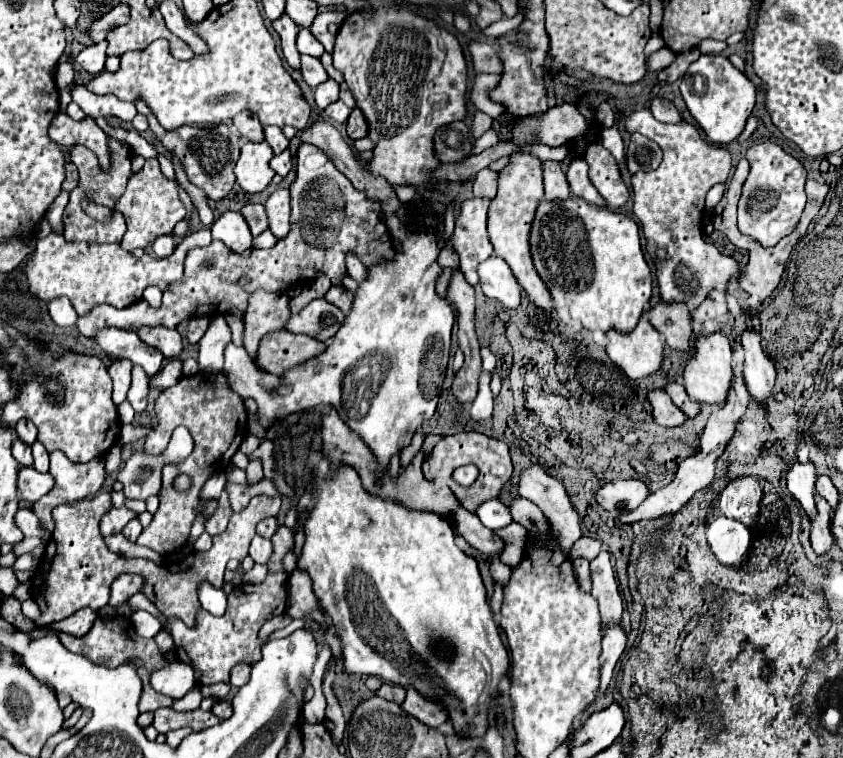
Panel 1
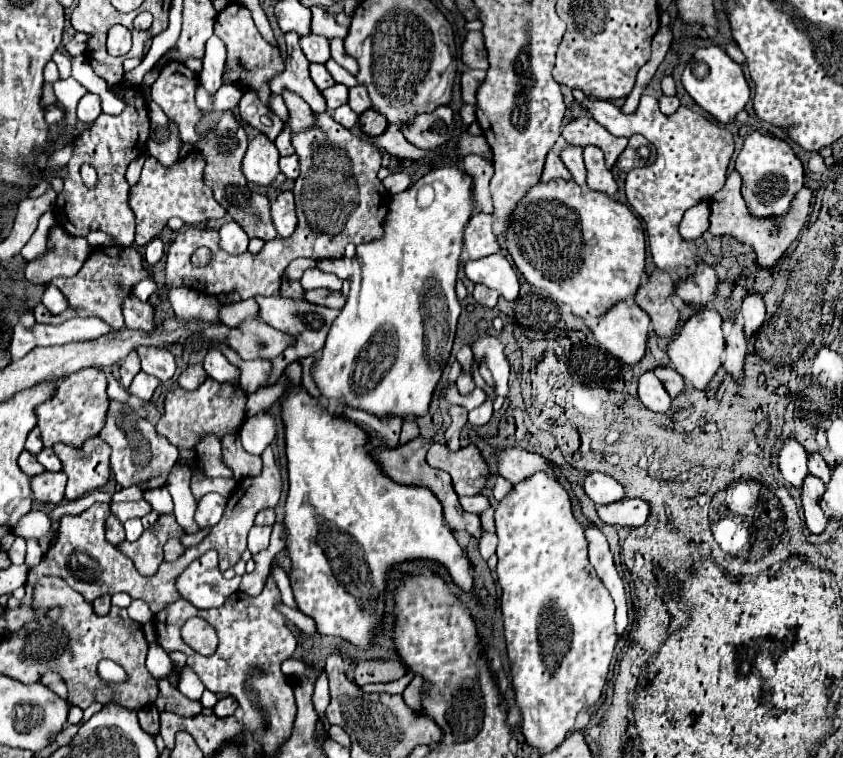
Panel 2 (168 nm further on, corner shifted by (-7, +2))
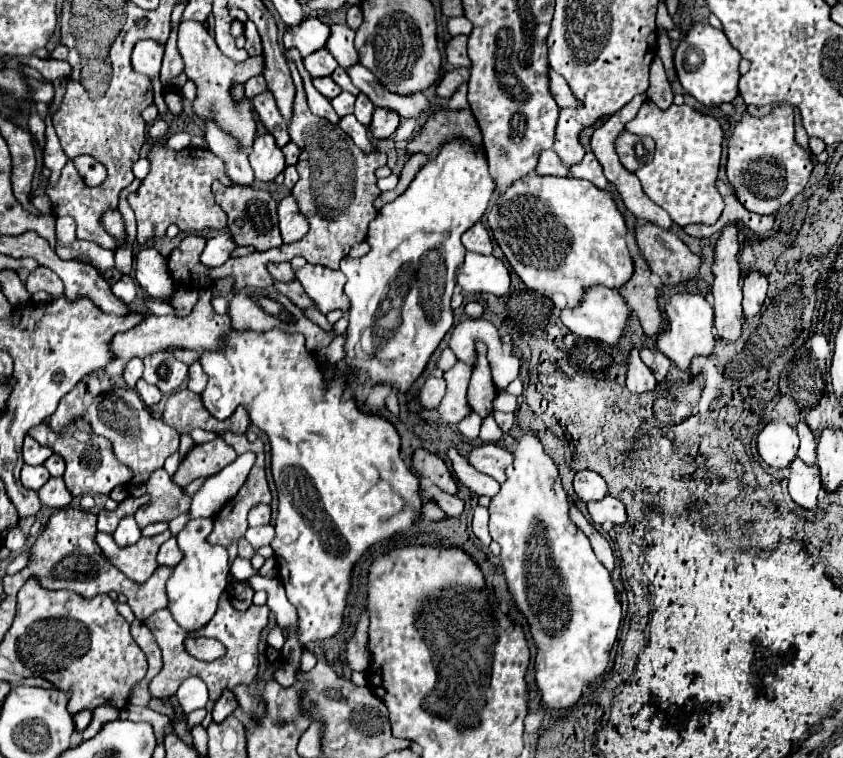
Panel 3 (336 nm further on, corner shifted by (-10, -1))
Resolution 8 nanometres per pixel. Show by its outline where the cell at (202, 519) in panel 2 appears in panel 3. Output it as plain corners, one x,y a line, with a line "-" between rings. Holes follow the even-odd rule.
196,518
176,535
177,543
184,552
184,560
174,568
174,574
168,578
166,592
168,592
168,608
174,620
186,630
198,630
212,620
218,606
218,598
226,588
228,553
223,546
210,546
207,542
213,527
212,518

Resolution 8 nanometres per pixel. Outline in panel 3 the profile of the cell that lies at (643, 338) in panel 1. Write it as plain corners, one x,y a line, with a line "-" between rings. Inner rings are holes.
604,286
588,288
580,306
562,310
562,322
566,328
570,328
574,334
578,334
582,338
600,340
600,342
606,342
608,346
620,344
620,340
624,338
626,328
630,324
630,316
632,316
632,310
628,308
626,300
620,296
620,292
604,288

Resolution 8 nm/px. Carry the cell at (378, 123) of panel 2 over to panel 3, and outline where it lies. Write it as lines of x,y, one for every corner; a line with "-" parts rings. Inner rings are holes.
376,108
370,122
370,132
374,138
390,138
396,132
398,122
400,116
396,112
390,112
386,108

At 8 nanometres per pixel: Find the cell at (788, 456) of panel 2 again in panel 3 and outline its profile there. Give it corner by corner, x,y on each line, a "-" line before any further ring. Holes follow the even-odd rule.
772,420
760,430
756,442
758,454
768,466
788,472
788,464
792,464
798,454
798,434
792,426
784,420

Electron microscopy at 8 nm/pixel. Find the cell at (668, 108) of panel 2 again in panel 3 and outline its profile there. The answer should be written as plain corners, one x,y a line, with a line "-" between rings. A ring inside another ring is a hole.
656,56
654,62
652,62
652,66
650,66
650,88
646,90
646,94
662,110
666,110
666,108
672,106
672,90
670,90
668,74
664,70
664,64
662,64
660,56

